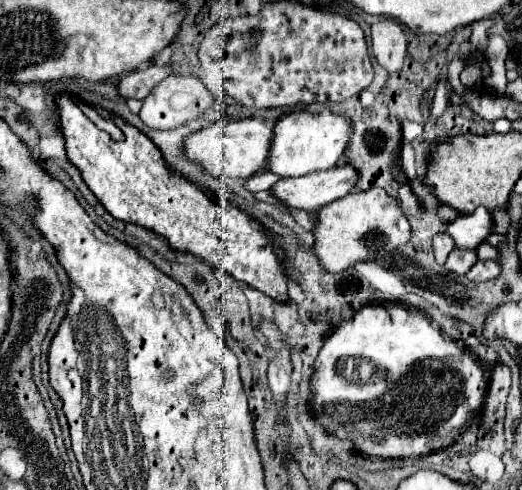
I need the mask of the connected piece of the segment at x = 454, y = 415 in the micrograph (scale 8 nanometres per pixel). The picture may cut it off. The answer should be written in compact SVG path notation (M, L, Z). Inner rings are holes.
M381 303L363 307L325 335L315 361L311 387L313 415L327 433L341 439L349 437L355 449L365 455L403 459L435 453L453 445L459 435L459 425L467 425L485 403L487 373L467 347L447 339L441 329L433 327L425 313L415 313L401 303ZM347 405L363 409L363 415L347 419Z

